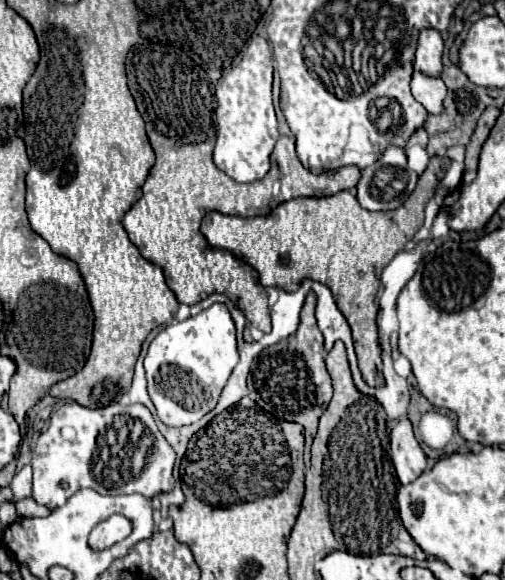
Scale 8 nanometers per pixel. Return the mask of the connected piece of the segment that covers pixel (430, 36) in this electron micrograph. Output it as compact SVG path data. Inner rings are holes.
M421 29L419 39L417 39L417 51L415 51L413 67L417 71L423 71L425 75L439 77L441 53L443 53L441 35L435 29Z

